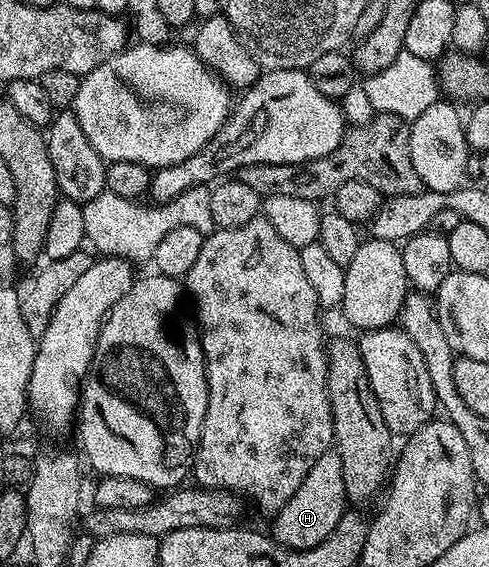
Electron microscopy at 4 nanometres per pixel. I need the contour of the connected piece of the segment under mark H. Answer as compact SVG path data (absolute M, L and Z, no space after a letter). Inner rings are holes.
M331 448L312 464L308 476L304 476L300 488L296 488L296 496L280 508L278 514L273 515L274 530L272 536L275 541L291 550L310 550L316 544L322 543L328 535L340 524L340 518L348 510L345 496L343 463L337 449Z

